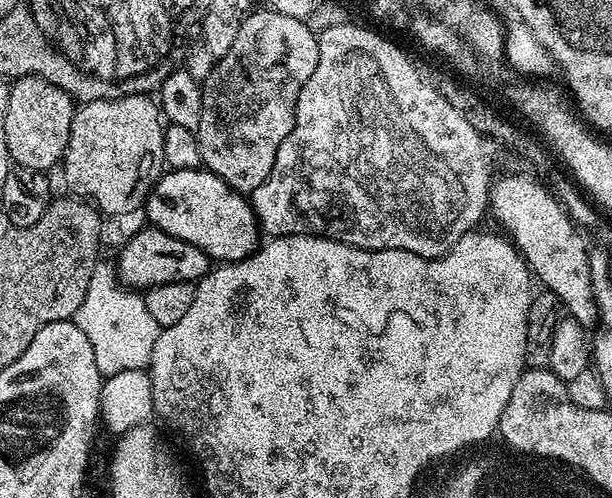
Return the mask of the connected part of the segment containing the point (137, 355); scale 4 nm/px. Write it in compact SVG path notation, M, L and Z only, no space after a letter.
M100 261L96 265L93 276L89 280L89 288L85 292L85 300L81 300L81 308L77 308L74 322L89 336L89 344L93 344L93 357L97 360L97 368L105 376L126 372L129 369L139 369L150 367L153 356L153 344L157 344L157 336L160 326L157 320L149 313L149 308L145 308L143 294L136 292L123 285L114 265Z

